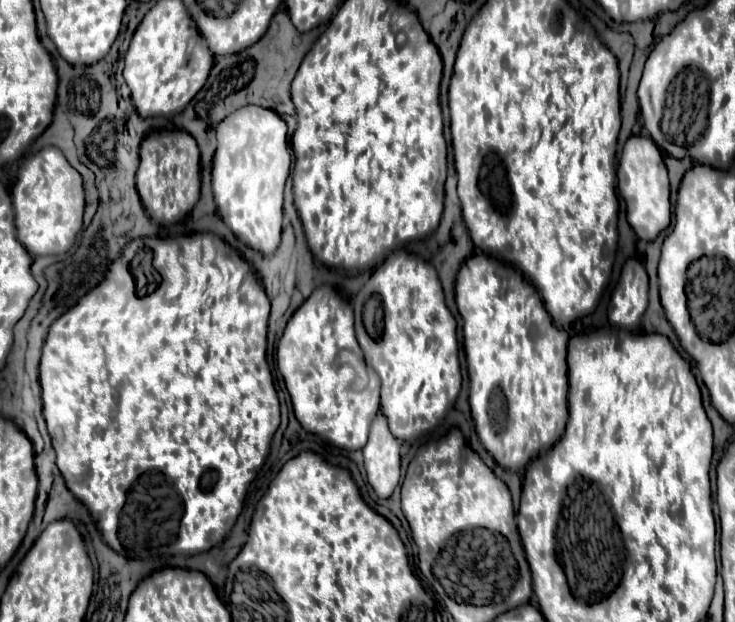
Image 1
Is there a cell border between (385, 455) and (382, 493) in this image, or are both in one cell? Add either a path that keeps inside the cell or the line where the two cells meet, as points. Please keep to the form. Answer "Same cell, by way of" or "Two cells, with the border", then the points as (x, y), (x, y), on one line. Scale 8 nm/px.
Same cell, by way of (382, 474)

